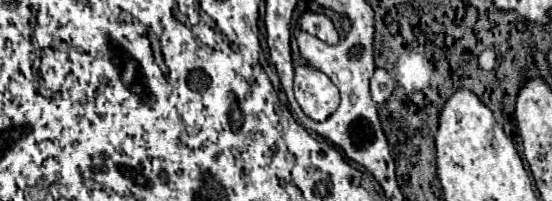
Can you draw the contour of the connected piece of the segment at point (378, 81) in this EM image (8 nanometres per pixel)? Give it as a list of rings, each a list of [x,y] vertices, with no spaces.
[[[382,68],[374,70],[374,76],[370,80],[370,92],[372,92],[372,100],[374,102],[386,102],[388,96],[392,96],[394,90],[394,80],[390,78],[390,74]]]

